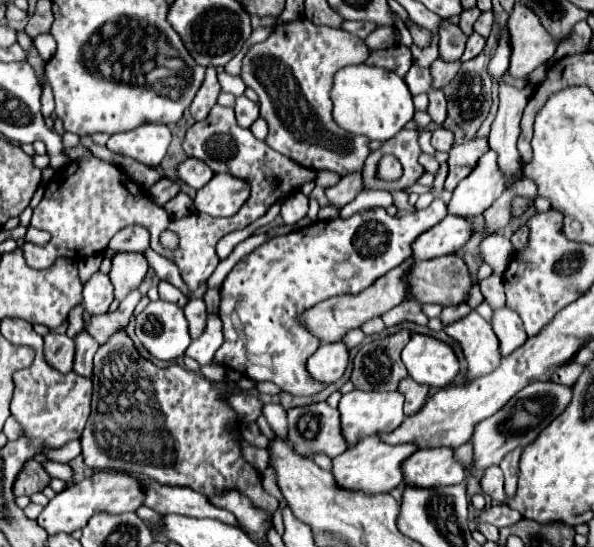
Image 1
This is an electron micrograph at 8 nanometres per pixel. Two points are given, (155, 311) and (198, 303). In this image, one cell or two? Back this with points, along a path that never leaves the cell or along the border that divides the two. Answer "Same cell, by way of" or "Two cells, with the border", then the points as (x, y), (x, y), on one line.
Two cells, with the border (183, 307), (184, 314), (186, 315), (186, 320), (188, 320), (189, 324), (190, 336), (193, 339)

